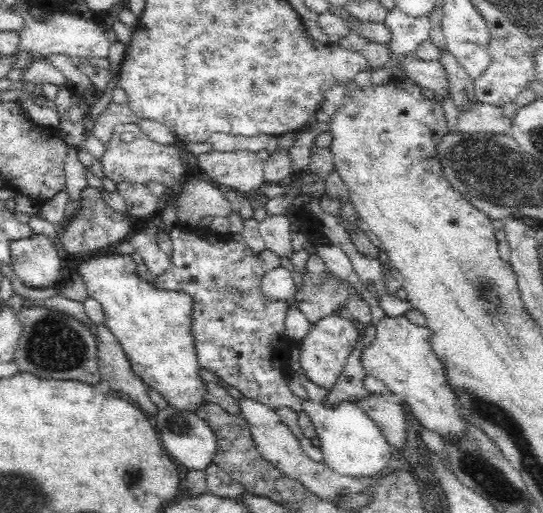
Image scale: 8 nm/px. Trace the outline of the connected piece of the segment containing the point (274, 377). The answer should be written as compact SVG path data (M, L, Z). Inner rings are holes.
M173 229L170 238L173 256L169 267L150 283L192 296L192 336L200 367L213 371L246 398L271 409L289 407L295 413L303 411L301 398L291 393L281 371L294 345L285 335L288 303L269 300L260 290L261 277L280 265L279 258L267 249L254 252L243 240L235 243L231 237L221 239L219 234L203 235L195 229ZM193 277L197 279L195 283L191 281Z

